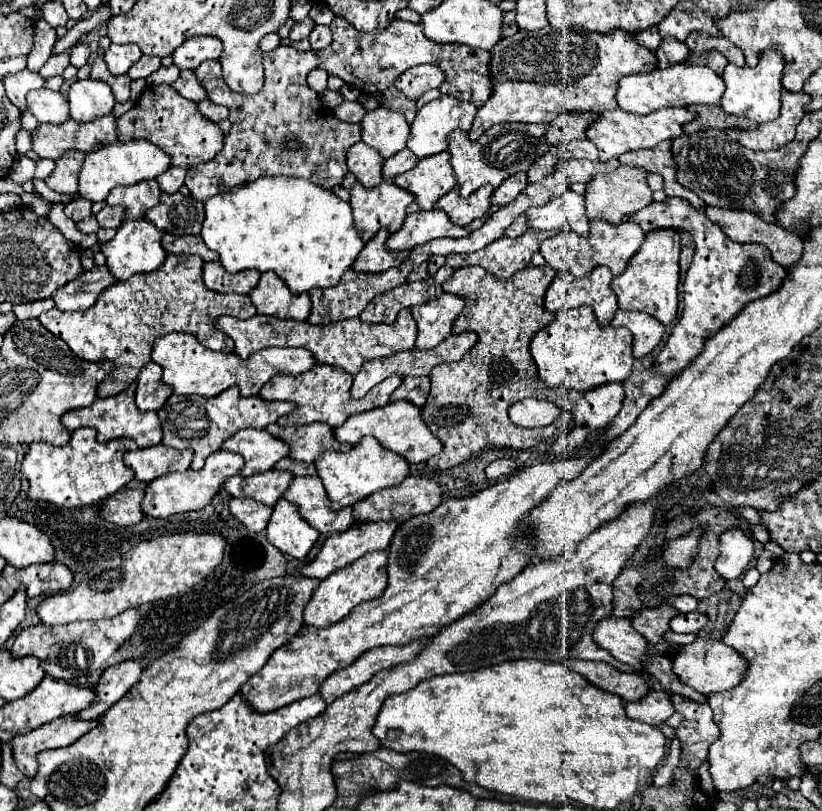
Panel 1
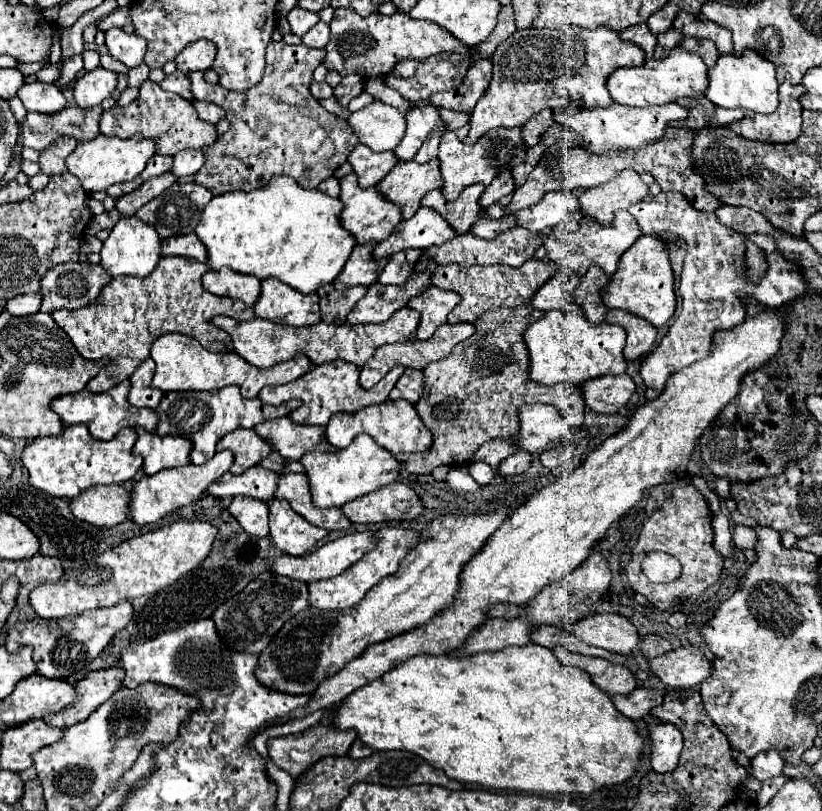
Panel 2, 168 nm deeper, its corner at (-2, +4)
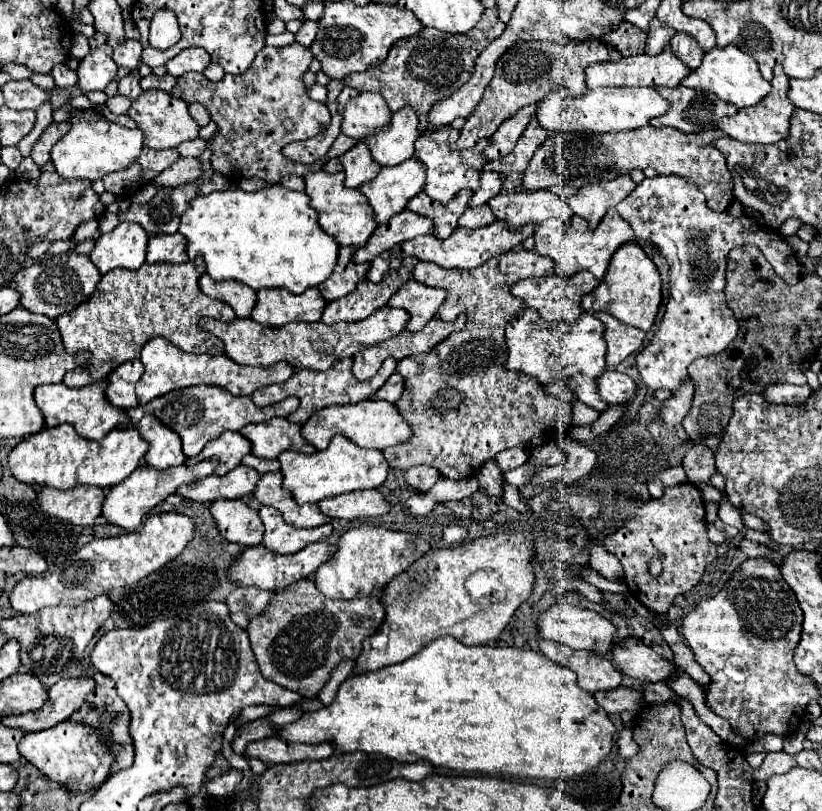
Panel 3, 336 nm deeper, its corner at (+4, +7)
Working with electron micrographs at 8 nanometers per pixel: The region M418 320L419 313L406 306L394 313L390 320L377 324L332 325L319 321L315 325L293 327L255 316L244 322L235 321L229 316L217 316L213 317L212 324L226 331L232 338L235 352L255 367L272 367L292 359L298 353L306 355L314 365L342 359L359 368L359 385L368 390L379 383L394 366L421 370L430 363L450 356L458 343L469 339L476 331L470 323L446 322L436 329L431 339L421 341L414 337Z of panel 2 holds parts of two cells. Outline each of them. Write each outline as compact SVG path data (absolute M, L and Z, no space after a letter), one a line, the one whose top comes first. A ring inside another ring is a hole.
M403 307L390 320L377 324L349 324L332 325L319 321L315 325L293 327L290 325L273 323L268 319L253 317L250 321L238 322L229 316L213 317L212 324L226 331L232 338L235 352L255 367L267 368L277 365L281 361L288 361L296 354L306 355L314 365L323 365L337 359L352 363L357 368L363 367L377 347L391 343L400 343L413 339L419 320L419 313Z
M446 322L445 325L438 327L433 337L427 339L427 341L421 341L413 337L413 339L409 339L408 341L381 345L374 351L370 360L364 364L363 367L359 368L359 385L363 387L363 389L371 389L376 383L379 383L394 366L419 370L424 369L426 365L450 356L454 347L456 347L458 343L472 337L475 331L476 328L470 323L449 324Z

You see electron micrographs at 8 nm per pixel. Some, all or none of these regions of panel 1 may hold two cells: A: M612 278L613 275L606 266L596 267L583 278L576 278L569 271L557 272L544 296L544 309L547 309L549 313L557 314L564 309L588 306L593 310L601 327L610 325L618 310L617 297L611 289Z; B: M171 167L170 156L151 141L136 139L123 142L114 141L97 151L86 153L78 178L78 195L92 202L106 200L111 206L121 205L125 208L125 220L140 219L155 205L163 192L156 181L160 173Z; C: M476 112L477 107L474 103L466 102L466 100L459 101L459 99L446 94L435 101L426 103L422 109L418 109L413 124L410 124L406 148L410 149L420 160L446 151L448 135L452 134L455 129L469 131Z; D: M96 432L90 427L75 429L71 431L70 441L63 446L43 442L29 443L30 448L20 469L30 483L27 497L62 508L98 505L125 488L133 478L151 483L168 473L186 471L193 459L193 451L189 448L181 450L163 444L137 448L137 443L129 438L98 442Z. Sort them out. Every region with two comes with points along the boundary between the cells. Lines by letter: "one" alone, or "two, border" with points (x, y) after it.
A: one
B: two, border (155, 178), (142, 179), (134, 184), (115, 187), (105, 199)
C: one
D: two, border (136, 448), (129, 449), (122, 458), (132, 469), (135, 477)

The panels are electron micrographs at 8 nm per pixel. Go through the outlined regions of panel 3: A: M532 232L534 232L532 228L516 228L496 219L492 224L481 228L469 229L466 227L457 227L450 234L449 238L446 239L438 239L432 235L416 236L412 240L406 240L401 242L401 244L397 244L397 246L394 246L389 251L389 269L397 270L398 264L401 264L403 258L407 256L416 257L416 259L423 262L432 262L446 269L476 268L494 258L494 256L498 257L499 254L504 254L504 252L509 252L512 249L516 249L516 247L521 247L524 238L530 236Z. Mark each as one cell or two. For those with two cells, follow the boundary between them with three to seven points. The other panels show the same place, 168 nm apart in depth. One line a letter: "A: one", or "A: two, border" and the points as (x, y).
A: one

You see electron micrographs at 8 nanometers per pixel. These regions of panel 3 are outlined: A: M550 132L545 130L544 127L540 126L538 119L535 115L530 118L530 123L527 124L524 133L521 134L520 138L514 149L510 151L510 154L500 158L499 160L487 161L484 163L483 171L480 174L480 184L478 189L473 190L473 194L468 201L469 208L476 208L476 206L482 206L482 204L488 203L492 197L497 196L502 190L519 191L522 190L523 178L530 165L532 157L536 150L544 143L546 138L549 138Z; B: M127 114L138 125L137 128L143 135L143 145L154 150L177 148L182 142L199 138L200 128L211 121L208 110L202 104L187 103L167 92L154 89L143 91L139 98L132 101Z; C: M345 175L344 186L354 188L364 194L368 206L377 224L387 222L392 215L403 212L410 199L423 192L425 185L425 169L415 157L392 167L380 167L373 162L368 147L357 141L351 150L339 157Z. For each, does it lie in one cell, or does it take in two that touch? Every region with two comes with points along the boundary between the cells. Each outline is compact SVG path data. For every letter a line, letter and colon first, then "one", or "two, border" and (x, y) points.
A: two, border (483, 171), (499, 171), (504, 176), (503, 187)
B: two, border (189, 103), (189, 115), (200, 127)
C: two, border (381, 167), (374, 177), (364, 181), (356, 188)

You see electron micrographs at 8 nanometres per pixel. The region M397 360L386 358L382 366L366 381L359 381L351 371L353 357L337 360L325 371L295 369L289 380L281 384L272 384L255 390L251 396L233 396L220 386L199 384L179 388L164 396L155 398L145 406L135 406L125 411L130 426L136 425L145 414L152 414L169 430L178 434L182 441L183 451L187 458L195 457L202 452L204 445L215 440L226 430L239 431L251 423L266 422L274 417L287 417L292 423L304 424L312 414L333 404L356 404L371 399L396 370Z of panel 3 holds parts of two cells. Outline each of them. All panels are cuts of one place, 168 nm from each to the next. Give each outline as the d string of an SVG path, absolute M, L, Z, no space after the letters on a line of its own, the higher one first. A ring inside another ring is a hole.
M353 357L343 358L342 360L337 360L333 366L325 371L312 371L307 368L295 369L290 379L286 380L286 382L259 388L259 390L254 391L251 398L258 407L268 407L271 404L276 404L276 402L282 402L282 400L289 397L298 398L298 409L292 412L292 414L289 414L287 420L302 425L312 414L318 412L318 410L322 410L322 408L333 404L356 404L356 402L371 399L372 394L376 393L384 385L386 380L388 380L388 377L395 372L396 365L397 360L388 357L372 378L366 381L359 381L351 371Z
M199 384L168 392L143 407L139 405L126 410L125 414L129 418L130 426L136 425L145 414L152 414L160 419L164 426L178 434L184 454L190 458L198 456L207 442L215 440L226 430L239 431L251 423L266 422L274 417L287 417L295 412L298 406L298 398L289 397L268 407L258 407L251 396L233 396L220 386Z

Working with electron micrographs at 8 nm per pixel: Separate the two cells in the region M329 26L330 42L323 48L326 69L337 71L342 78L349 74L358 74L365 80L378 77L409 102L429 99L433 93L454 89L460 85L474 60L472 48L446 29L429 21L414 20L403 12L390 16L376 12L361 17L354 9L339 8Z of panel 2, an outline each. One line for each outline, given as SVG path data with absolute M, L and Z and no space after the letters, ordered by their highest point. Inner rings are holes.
M351 8L335 10L332 22L330 42L323 49L326 57L323 65L328 70L337 71L342 78L349 74L358 74L362 79L378 77L382 80L393 74L397 63L402 59L427 59L438 54L456 53L458 55L473 55L471 47L467 47L442 29L429 21L412 19L403 12L386 16L380 12L368 17L361 17Z
M456 53L438 54L427 59L402 59L397 63L393 74L383 80L386 85L394 90L406 101L422 101L429 99L433 93L448 91L460 85L462 78L466 76L466 70L473 62L474 57L468 55L458 55Z

